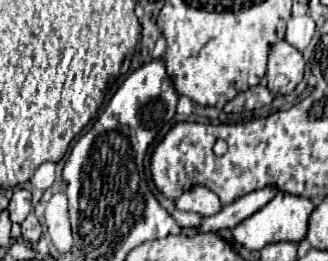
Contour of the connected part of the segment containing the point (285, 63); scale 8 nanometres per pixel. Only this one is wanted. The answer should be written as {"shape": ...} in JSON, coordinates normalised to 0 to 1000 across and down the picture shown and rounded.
{"shape":[[[851,157],[826,180],[814,249],[814,333],[832,364],[887,356],[924,303],[930,234],[924,211],[875,157]]]}

